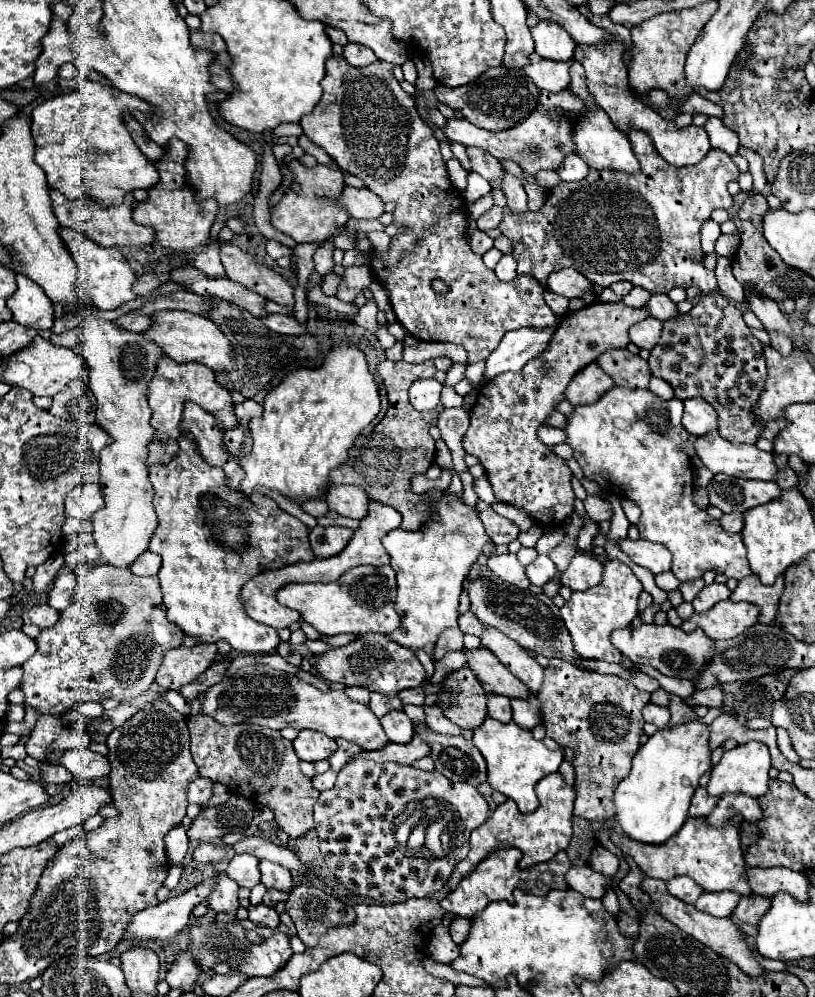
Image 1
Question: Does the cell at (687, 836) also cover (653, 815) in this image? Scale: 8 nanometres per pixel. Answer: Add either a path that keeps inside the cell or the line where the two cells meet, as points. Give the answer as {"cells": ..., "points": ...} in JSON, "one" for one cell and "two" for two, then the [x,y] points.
{"cells":"two","points":[[647,844],[665,844],[666,841],[670,840],[670,837],[678,833],[682,825],[685,825],[686,819],[689,816]]}

